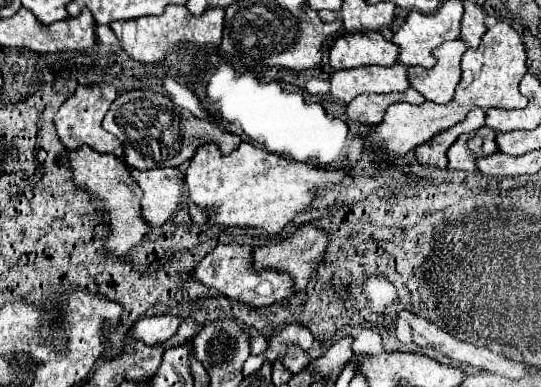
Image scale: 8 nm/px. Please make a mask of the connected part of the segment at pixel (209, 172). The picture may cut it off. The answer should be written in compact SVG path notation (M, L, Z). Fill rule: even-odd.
M203 142L195 150L195 154L189 162L189 168L185 174L185 184L189 190L189 202L205 212L207 224L211 224L211 226L253 226L253 228L265 230L267 234L277 234L297 212L309 208L317 190L321 190L325 184L341 182L345 176L347 174L341 170L321 170L321 168L309 166L305 162L293 162L289 158L255 148L249 142L241 142L227 156L221 154L215 144Z

